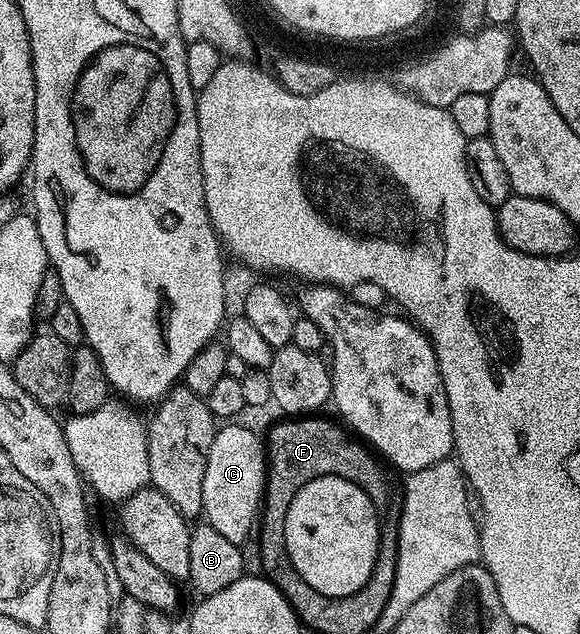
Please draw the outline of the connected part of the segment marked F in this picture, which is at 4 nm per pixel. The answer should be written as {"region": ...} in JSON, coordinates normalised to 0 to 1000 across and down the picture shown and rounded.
{"region":[[[519,656],[514,659],[502,659],[497,662],[488,662],[495,666],[484,666],[474,670],[464,681],[464,688],[459,686],[457,691],[457,715],[460,719],[460,757],[455,767],[455,787],[450,793],[448,815],[447,815],[447,842],[445,842],[445,864],[450,872],[450,886],[495,886],[495,893],[503,890],[498,883],[497,864],[491,858],[491,814],[497,812],[498,795],[503,793],[505,782],[514,776],[514,773],[533,760],[533,757],[552,754],[560,749],[581,749],[588,751],[590,756],[602,757],[603,762],[616,763],[626,776],[633,779],[633,721],[640,716],[638,708],[622,699],[617,692],[612,692],[590,670],[581,672],[578,667],[550,659],[557,656]]]}

